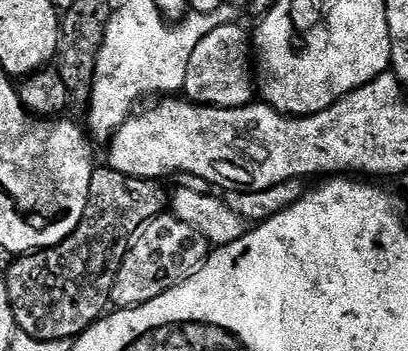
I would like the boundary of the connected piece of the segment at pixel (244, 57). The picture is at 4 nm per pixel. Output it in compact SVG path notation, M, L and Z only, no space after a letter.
M238 23L218 26L194 49L186 67L183 94L206 107L245 107L254 99L254 71L250 69L252 41Z

